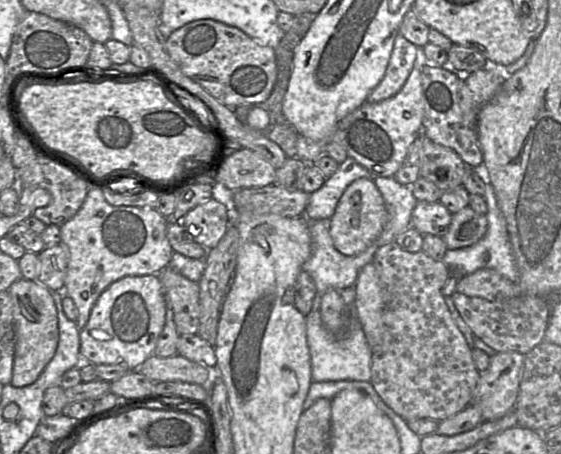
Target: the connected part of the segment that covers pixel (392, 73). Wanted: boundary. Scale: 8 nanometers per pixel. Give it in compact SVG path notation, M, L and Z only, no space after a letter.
M398 34L385 75L366 101L376 103L397 94L407 81L416 61L421 60L421 49Z

